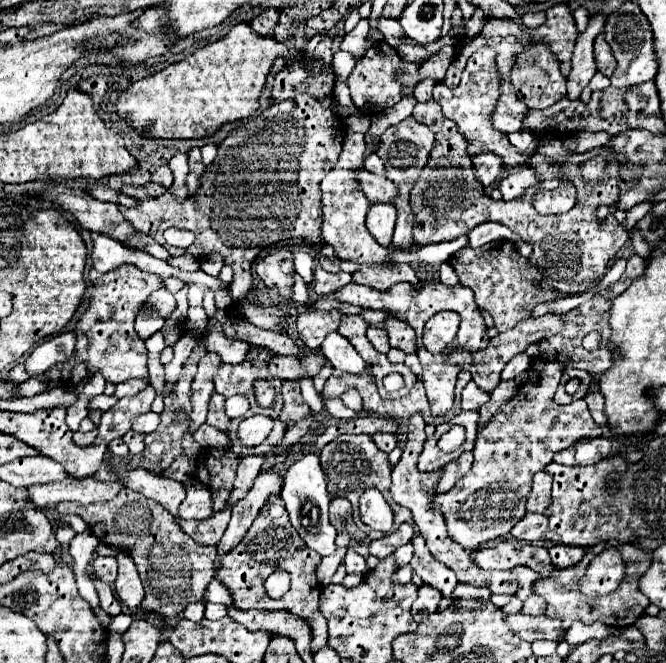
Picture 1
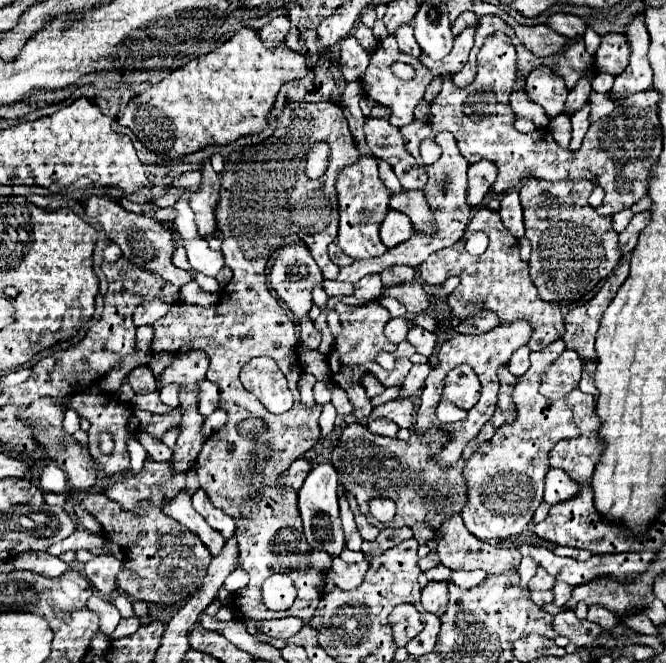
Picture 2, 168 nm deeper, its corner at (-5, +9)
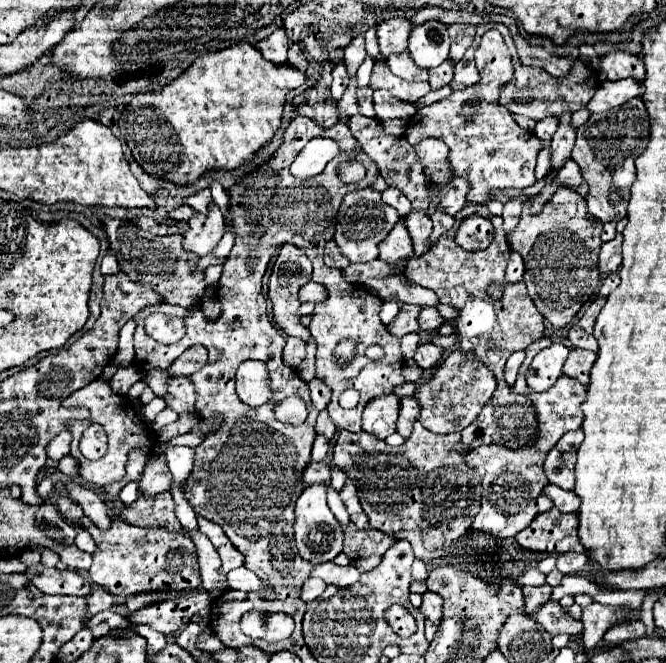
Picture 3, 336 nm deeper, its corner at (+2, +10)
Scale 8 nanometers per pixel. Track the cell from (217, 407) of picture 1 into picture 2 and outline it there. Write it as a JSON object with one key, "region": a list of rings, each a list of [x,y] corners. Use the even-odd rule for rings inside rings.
{"region":[[[202,380],[200,382],[200,402],[198,402],[198,410],[204,416],[210,416],[220,404],[220,390],[216,384]]]}

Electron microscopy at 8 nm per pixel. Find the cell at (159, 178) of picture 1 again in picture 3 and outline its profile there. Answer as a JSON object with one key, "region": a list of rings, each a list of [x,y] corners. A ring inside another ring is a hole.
{"region":[[[205,189],[205,191],[201,191],[201,193],[185,199],[185,203],[187,203],[189,207],[193,207],[195,211],[199,211],[199,213],[203,213],[203,215],[209,211],[211,201],[213,201],[213,199],[211,199],[211,191],[209,191],[209,189]]]}

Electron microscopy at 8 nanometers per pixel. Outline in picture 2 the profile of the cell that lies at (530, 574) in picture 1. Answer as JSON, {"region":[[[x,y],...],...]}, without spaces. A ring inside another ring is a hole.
{"region":[[[538,566],[536,576],[530,580],[528,588],[530,588],[530,590],[552,590],[552,588],[554,588],[554,582],[556,582],[556,580],[554,580],[542,566]]]}

